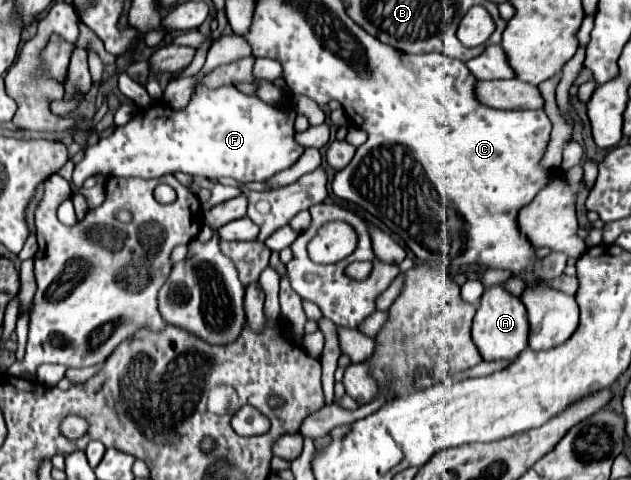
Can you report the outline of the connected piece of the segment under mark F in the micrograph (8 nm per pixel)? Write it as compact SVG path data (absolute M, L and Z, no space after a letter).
M223 86L217 90L201 88L191 96L191 102L187 104L185 110L173 110L169 104L159 100L151 108L137 112L135 118L125 126L117 126L109 138L101 138L95 146L89 146L83 160L75 164L73 182L75 186L81 186L89 176L95 174L159 178L163 174L173 172L185 172L191 176L203 176L211 180L229 176L241 184L255 180L265 182L279 174L281 170L291 168L305 152L303 146L299 146L293 138L295 136L293 120L295 112L281 114L279 110L273 110L273 106L263 104L257 96L241 94L233 86Z

